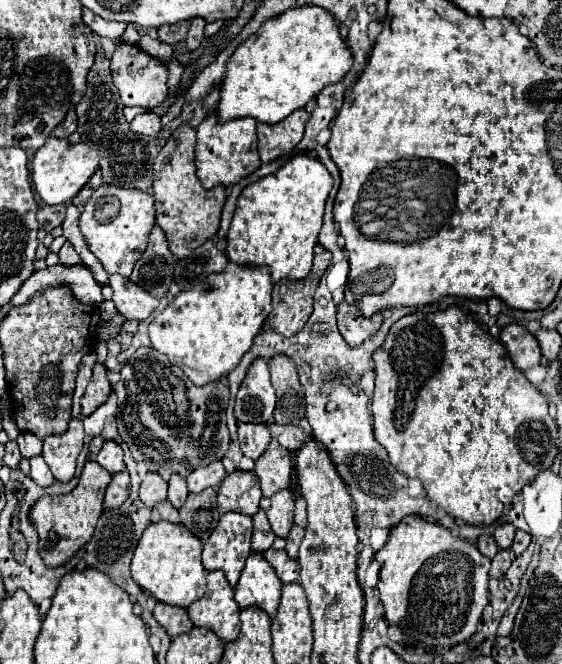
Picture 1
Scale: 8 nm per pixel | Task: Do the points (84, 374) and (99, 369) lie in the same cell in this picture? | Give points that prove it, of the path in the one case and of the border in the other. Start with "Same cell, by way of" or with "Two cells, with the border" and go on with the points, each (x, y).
Two cells, with the border (82, 417), (81, 398), (83, 398), (87, 391), (87, 384), (89, 384), (89, 380), (93, 376), (93, 366), (95, 366), (97, 361)

